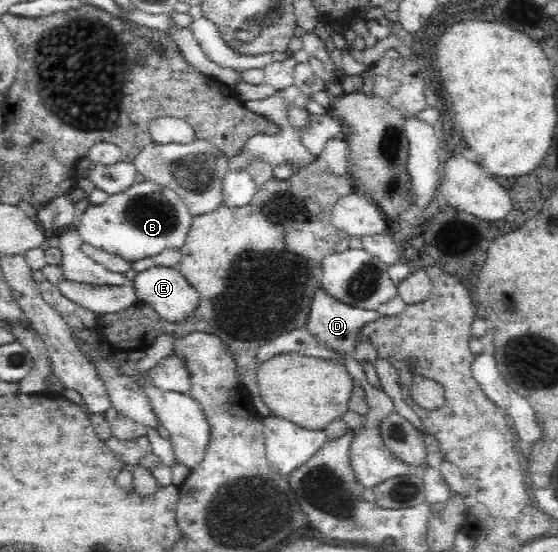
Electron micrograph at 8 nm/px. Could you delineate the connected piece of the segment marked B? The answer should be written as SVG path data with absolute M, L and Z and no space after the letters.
M151 180L135 182L127 191L110 195L102 205L92 205L77 221L84 244L115 254L126 262L153 257L166 249L180 250L192 226L189 209L170 187Z

